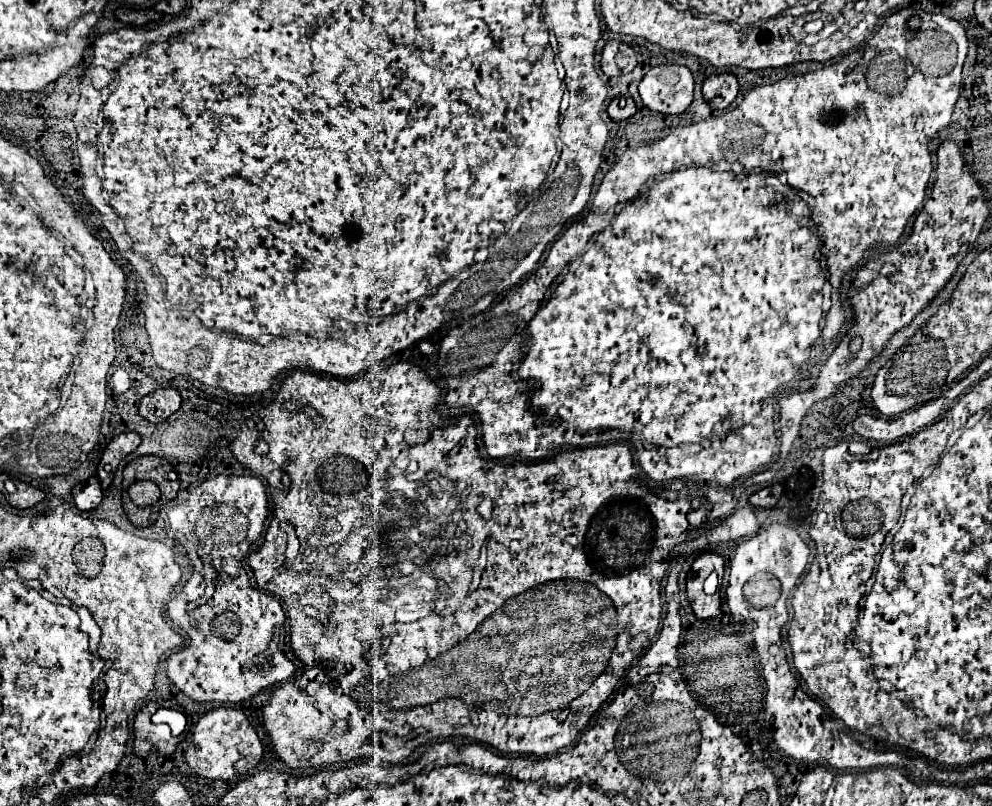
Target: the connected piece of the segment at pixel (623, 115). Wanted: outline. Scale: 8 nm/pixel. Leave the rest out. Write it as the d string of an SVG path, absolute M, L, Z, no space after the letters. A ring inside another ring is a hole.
M625 95L625 97L617 97L609 103L607 107L607 113L613 121L623 121L623 119L629 119L631 115L635 115L635 103L631 99L631 95Z

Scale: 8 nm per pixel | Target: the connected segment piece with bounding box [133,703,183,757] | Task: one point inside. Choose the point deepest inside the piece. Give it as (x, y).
(148, 737)

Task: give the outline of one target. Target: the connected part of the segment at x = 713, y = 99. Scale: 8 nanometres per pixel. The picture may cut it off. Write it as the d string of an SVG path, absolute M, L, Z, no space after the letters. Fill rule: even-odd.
M721 73L721 75L711 75L703 81L703 99L713 107L713 109L725 109L729 107L737 93L739 93L739 83L733 73Z

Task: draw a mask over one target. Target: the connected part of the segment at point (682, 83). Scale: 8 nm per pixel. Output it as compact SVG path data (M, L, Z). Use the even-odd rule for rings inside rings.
M659 65L639 83L639 95L647 109L681 115L693 101L693 75L681 65Z

